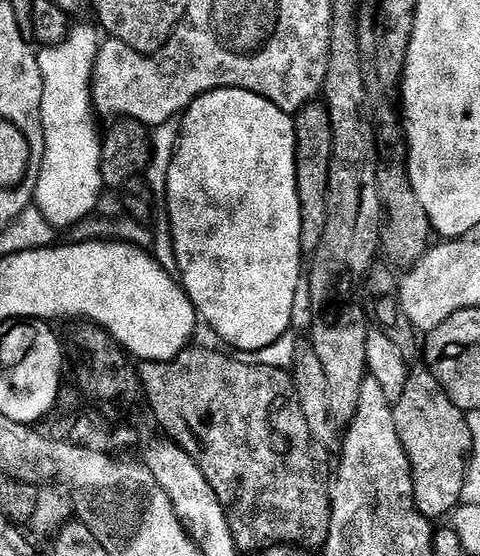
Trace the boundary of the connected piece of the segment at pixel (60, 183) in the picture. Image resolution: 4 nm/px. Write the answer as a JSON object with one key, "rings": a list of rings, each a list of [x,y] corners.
{"rings":[[[73,24],[62,43],[41,48],[36,55],[44,84],[40,108],[44,158],[34,205],[57,231],[79,226],[91,218],[97,212],[100,189],[105,188],[100,170],[102,139],[92,126],[92,72],[102,37],[97,26],[92,25]]]}

